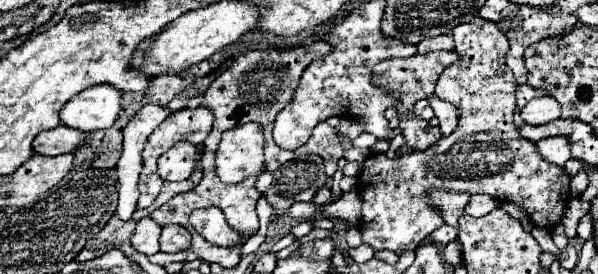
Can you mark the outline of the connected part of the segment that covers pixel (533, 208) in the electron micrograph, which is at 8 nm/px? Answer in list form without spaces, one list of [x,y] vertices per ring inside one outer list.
[[[480,16],[456,26],[452,36],[460,60],[442,72],[436,84],[436,96],[458,106],[458,128],[426,148],[426,152],[398,152],[394,158],[372,154],[364,160],[364,174],[358,178],[364,220],[360,232],[362,242],[374,250],[386,248],[400,256],[408,250],[416,250],[444,224],[440,212],[428,204],[434,188],[456,194],[488,194],[496,200],[520,204],[540,228],[558,226],[566,208],[570,176],[564,168],[542,160],[536,148],[528,146],[528,140],[522,138],[520,130],[512,124],[510,108],[516,104],[516,80],[506,66],[508,40],[494,22],[486,22]]]

